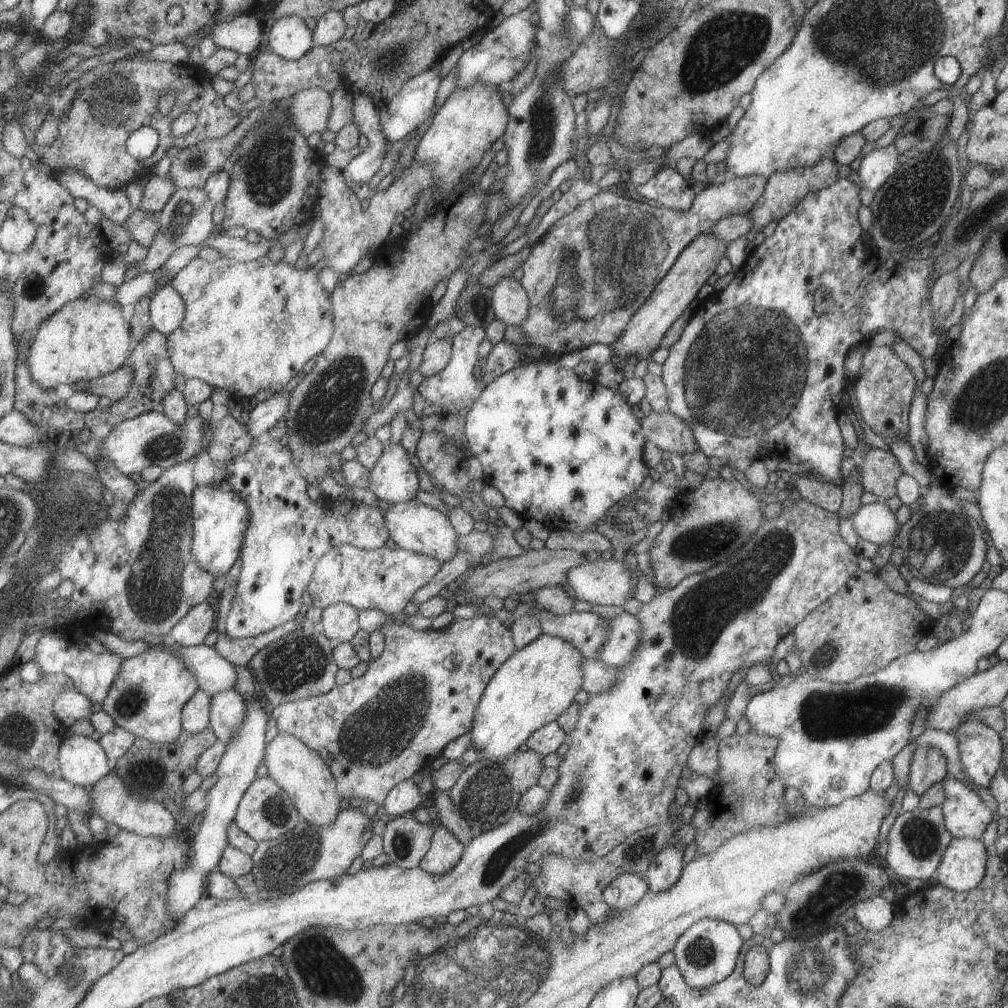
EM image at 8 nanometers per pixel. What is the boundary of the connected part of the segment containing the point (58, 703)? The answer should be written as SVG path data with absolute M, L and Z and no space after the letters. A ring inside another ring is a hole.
M71 688L55 700L52 710L55 718L66 731L77 720L88 718L92 714L91 706L92 703L83 694Z

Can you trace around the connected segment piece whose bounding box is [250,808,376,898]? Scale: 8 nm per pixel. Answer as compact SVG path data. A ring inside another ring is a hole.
M347 808L341 810L328 826L321 827L300 820L283 835L257 843L255 853L250 857L250 874L258 894L264 898L281 897L311 882L342 876L373 835L371 828L375 819L367 818L358 808Z

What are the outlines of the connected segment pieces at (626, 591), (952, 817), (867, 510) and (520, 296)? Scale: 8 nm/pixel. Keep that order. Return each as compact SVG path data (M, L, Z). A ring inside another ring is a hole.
M601 559L595 562L585 561L565 572L566 586L571 588L577 602L591 605L620 607L623 602L631 598L634 577L626 570L622 562Z
M948 774L940 782L944 800L940 804L945 829L955 839L979 839L987 824L996 818L967 785Z
M878 501L875 504L861 505L851 520L855 533L863 540L877 546L886 544L888 540L897 543L897 522L894 513Z
M512 276L506 277L497 281L490 290L490 304L495 318L505 325L517 327L527 317L528 312L528 299L520 282Z

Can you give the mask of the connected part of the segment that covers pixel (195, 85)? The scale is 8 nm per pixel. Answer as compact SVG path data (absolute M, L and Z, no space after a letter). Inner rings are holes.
M136 51L132 56L125 56L115 62L99 64L99 67L91 68L86 74L81 74L67 86L61 89L53 89L49 95L42 94L38 87L32 87L24 96L23 110L18 112L21 116L22 132L26 144L39 158L39 163L49 166L51 172L61 171L62 168L76 169L81 175L89 178L96 186L121 189L130 183L143 178L145 170L151 169L170 148L183 149L198 144L206 139L219 139L226 136L239 122L242 117L235 111L224 106L222 98L211 88L211 76L202 68L193 64L170 64L163 60L146 60ZM166 93L175 96L174 106L167 115L161 115L157 111L157 100ZM182 112L192 112L197 117L195 128L191 132L174 138L171 136L171 123ZM47 115L53 116L57 122L57 135L52 144L37 145L34 140L35 132L45 121ZM140 127L153 128L158 135L158 146L155 152L144 160L134 160L125 151L125 140L131 132Z

